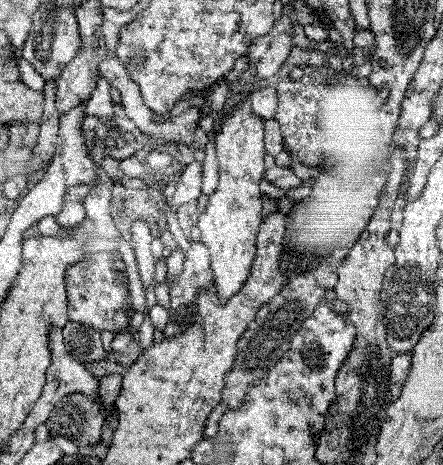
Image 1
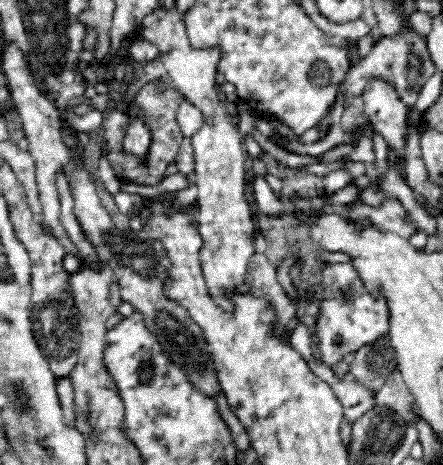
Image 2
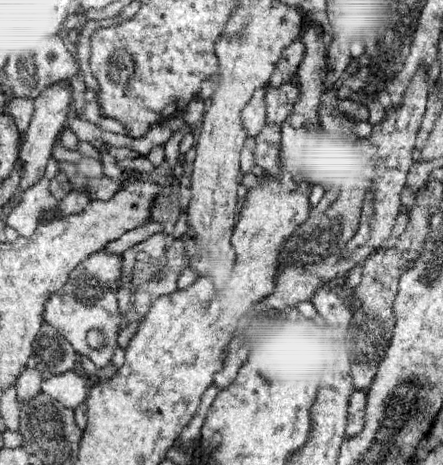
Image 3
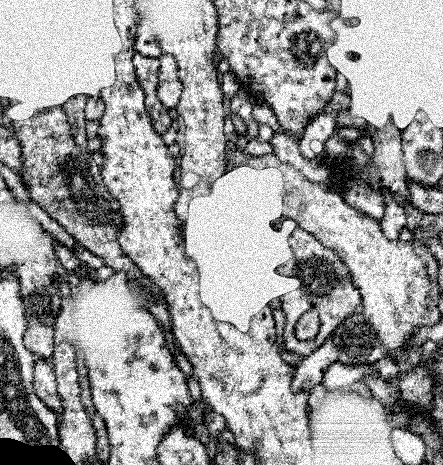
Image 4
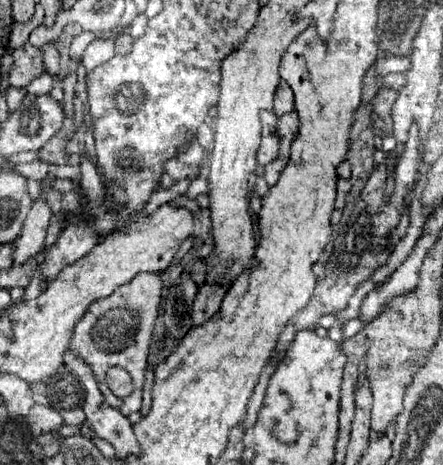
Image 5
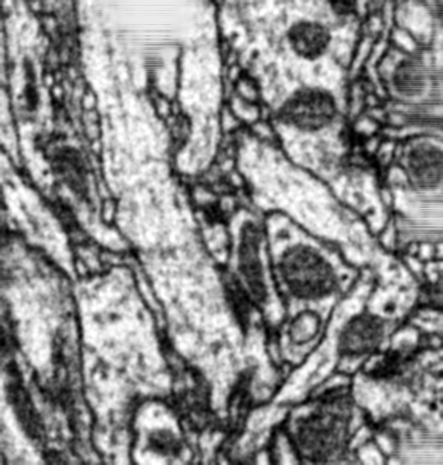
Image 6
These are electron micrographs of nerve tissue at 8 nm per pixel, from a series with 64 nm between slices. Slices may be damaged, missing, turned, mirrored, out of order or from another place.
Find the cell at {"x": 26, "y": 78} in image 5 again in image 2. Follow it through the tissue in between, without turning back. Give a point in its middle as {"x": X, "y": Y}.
{"x": 420, "y": 22}

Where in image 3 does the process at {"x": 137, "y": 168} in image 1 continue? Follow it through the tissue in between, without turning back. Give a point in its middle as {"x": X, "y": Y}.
{"x": 90, "y": 167}

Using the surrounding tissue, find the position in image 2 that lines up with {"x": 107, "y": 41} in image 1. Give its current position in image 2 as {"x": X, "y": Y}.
{"x": 350, "y": 57}

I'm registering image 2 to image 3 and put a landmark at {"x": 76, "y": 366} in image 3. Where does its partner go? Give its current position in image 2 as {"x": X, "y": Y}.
{"x": 352, "y": 374}

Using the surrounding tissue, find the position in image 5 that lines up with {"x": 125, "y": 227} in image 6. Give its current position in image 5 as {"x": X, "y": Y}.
{"x": 301, "y": 295}

